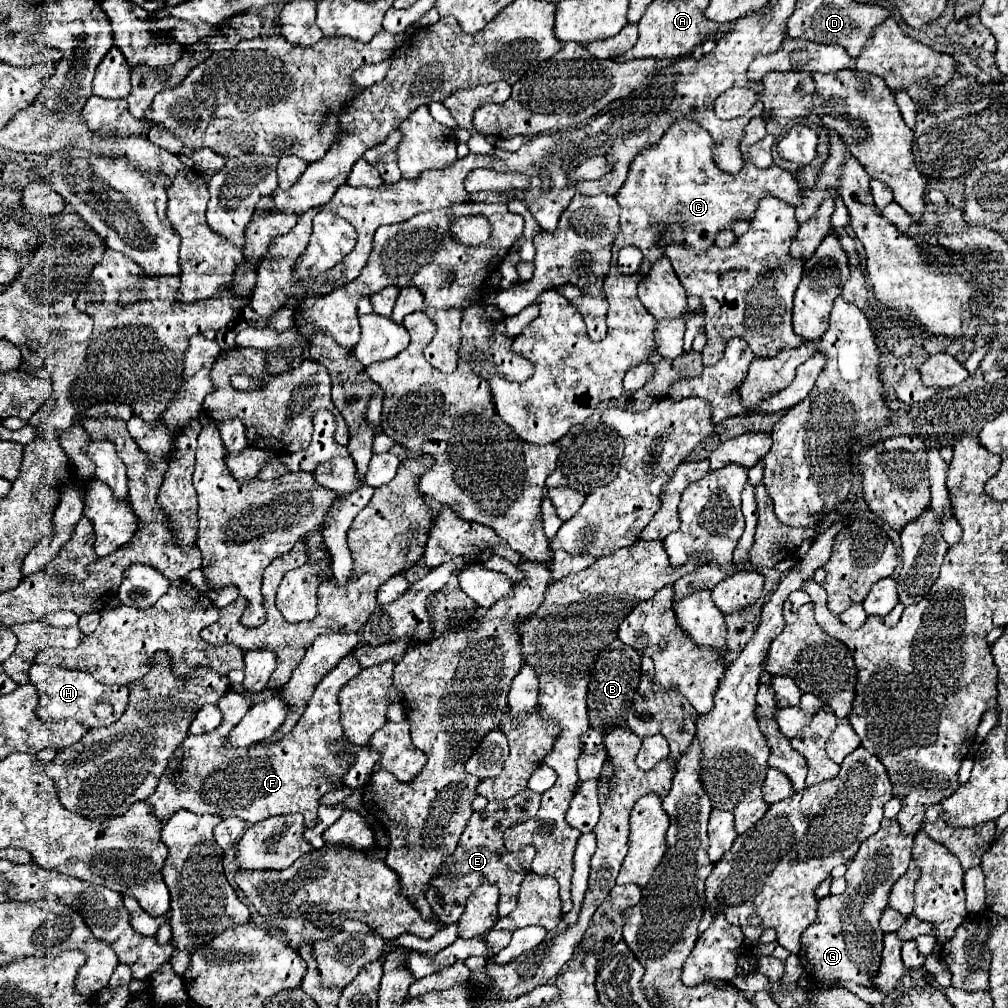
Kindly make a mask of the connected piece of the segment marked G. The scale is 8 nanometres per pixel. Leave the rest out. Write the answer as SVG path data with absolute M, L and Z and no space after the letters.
M882 820L882 826L876 834L872 834L864 844L860 844L860 850L856 856L850 860L848 870L846 870L846 882L848 888L840 896L826 896L818 902L818 916L814 924L810 924L800 940L802 948L798 952L800 964L804 970L814 976L818 982L856 982L862 986L872 988L872 976L876 974L876 966L880 964L880 952L882 952L882 938L884 934L878 928L880 916L884 908L888 906L888 894L892 884L908 870L908 864L912 860L912 846L914 840L912 836L904 836L896 824L896 820Z

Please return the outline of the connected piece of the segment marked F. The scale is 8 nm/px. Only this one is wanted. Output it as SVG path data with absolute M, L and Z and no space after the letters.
M348 654L318 684L296 728L272 746L268 742L260 742L252 748L224 748L224 740L230 730L250 708L250 696L228 690L220 700L220 726L208 734L188 736L170 758L156 792L148 798L154 806L154 816L166 822L174 812L186 808L194 814L216 814L224 818L240 816L242 820L254 824L270 816L298 812L304 816L306 828L312 828L316 824L320 796L332 788L340 788L340 772L344 772L344 766L342 760L336 760L336 756L328 752L328 740L344 740L338 692L360 670L362 666L358 660Z

